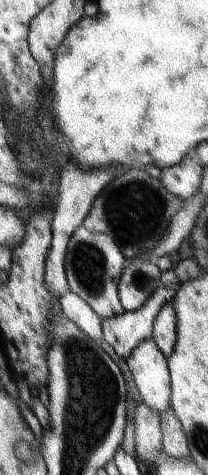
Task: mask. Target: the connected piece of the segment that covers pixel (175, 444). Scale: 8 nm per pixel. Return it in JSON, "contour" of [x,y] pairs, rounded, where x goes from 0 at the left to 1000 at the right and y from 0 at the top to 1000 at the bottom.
{"contour":[[[827,855],[769,872],[788,956],[822,964],[913,964],[899,920]]]}

